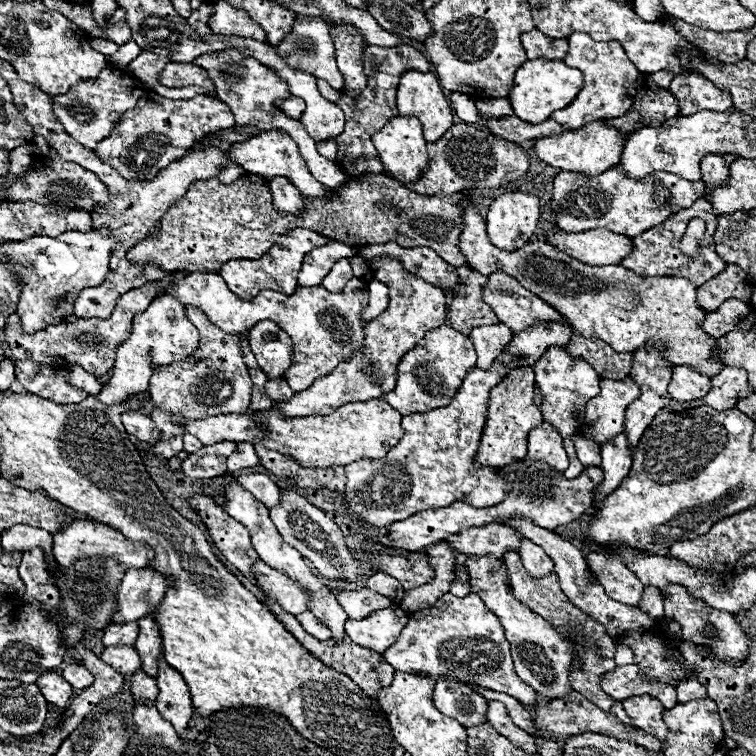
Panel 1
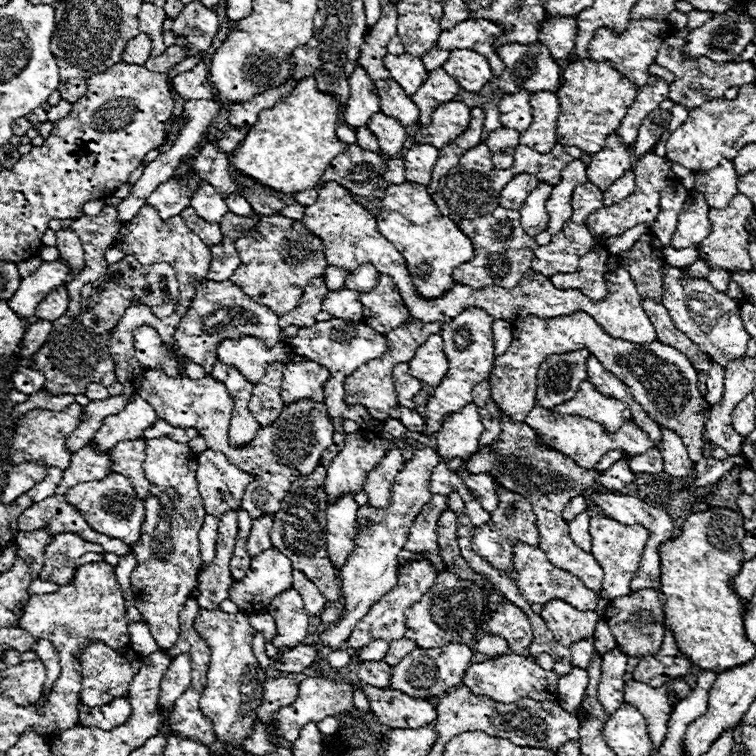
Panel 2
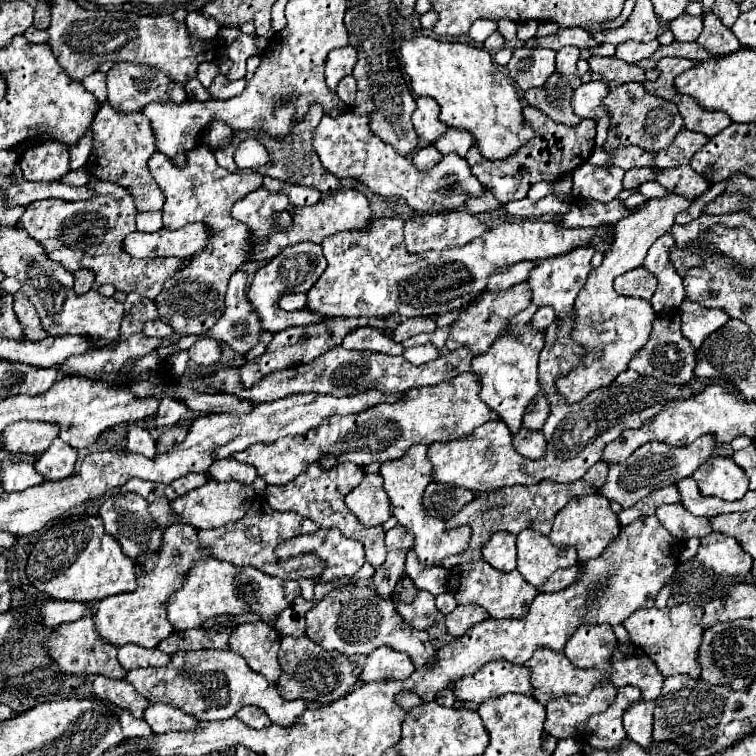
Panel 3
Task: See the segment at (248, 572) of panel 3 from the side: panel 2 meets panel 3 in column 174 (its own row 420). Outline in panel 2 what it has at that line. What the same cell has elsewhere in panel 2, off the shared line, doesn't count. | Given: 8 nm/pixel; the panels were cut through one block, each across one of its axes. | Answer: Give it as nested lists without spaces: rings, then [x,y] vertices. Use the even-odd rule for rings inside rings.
[[[584,380],[576,392],[576,396],[564,404],[558,404],[554,412],[570,414],[570,416],[588,416],[598,422],[606,432],[618,432],[628,420],[632,420],[628,404],[604,396],[592,382]]]

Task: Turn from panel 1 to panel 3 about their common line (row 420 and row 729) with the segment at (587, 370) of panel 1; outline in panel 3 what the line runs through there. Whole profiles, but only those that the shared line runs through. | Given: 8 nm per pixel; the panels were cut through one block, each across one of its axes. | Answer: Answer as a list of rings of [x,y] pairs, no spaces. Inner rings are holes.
[[[608,680],[606,684],[598,684],[592,694],[588,696],[566,696],[566,698],[558,698],[554,702],[550,702],[546,706],[546,724],[544,724],[544,730],[548,734],[552,734],[554,738],[562,740],[562,738],[574,738],[574,736],[580,736],[582,730],[584,730],[584,724],[586,724],[586,718],[590,718],[592,714],[598,714],[598,712],[604,712],[610,702],[614,702],[616,698],[616,692],[618,688],[612,686],[612,682]]]

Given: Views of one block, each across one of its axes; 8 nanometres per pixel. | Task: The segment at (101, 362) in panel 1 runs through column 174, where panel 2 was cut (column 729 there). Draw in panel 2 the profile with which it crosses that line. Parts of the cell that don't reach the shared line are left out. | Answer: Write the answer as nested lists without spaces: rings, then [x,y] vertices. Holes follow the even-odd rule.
[[[710,268],[710,276],[706,276],[706,280],[718,290],[718,292],[726,292],[728,282],[730,282],[730,272],[722,270],[722,268]]]

